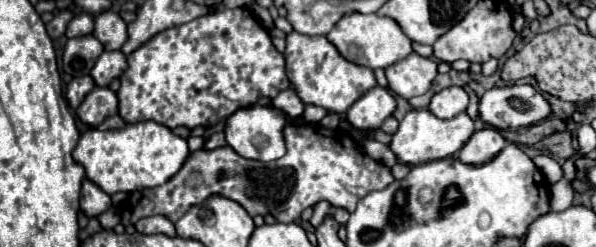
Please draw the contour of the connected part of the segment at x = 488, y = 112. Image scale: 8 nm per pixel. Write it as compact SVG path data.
M512 84L512 86L504 86L504 88L486 90L482 94L480 106L478 106L480 120L486 122L488 126L496 128L496 130L528 126L532 122L538 122L538 120L546 118L548 114L550 114L550 104L542 98L540 90L536 90L534 86L528 86L528 84Z

